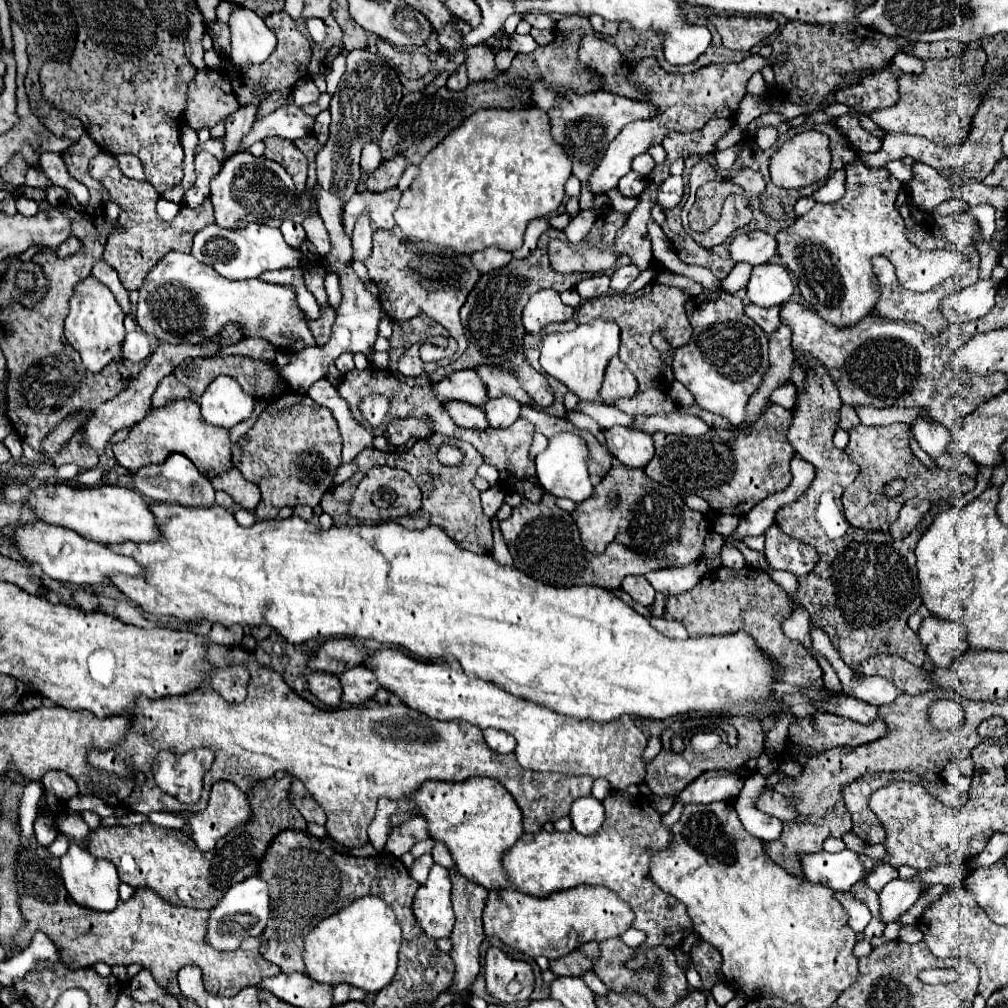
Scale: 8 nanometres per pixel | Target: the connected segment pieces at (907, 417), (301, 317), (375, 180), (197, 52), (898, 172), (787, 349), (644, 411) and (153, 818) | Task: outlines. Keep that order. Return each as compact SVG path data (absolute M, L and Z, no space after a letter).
M855 407L861 423L865 425L891 425L891 423L913 423L915 411L899 409L899 411L889 411L889 409L873 409L873 407Z
M167 253L145 277L139 287L135 319L147 335L167 343L203 343L217 337L221 327L233 321L243 327L245 337L261 335L277 349L285 349L285 353L315 345L305 323L305 313L299 309L291 287L265 283L261 279L229 281L185 253Z
M391 159L391 161L387 161L387 165L385 163L381 163L375 171L371 171L371 173L361 173L361 185L365 187L365 191L371 191L371 193L383 193L383 191L387 191L387 189L393 189L393 187L397 187L397 183L399 183L399 177L401 177L401 173L405 171L405 167L407 167L407 161L403 161L403 159Z
M191 11L191 31L189 31L189 37L187 37L187 47L185 47L185 53L189 57L189 61L193 63L193 67L197 71L203 71L207 69L205 61L203 61L203 45L201 45L201 39L203 39L203 33L205 33L205 25L201 21L201 13L199 11Z
M892 161L886 165L889 172L901 183L905 184L913 179L911 166L902 161Z
M783 323L769 337L771 367L769 367L759 391L751 397L751 403L747 405L747 419L741 427L749 427L751 419L755 419L755 415L759 415L761 407L767 405L771 391L777 389L783 381L789 381L789 373L791 373L791 367L795 363L795 357L793 357L793 351L791 351L791 333L793 333L791 327Z
M657 389L637 391L635 397L619 399L617 403L609 403L611 407L627 413L627 415L655 415L655 413L669 413L673 411L673 399Z
M149 813L147 823L167 827L167 829L181 829L183 827L183 819L173 813Z

